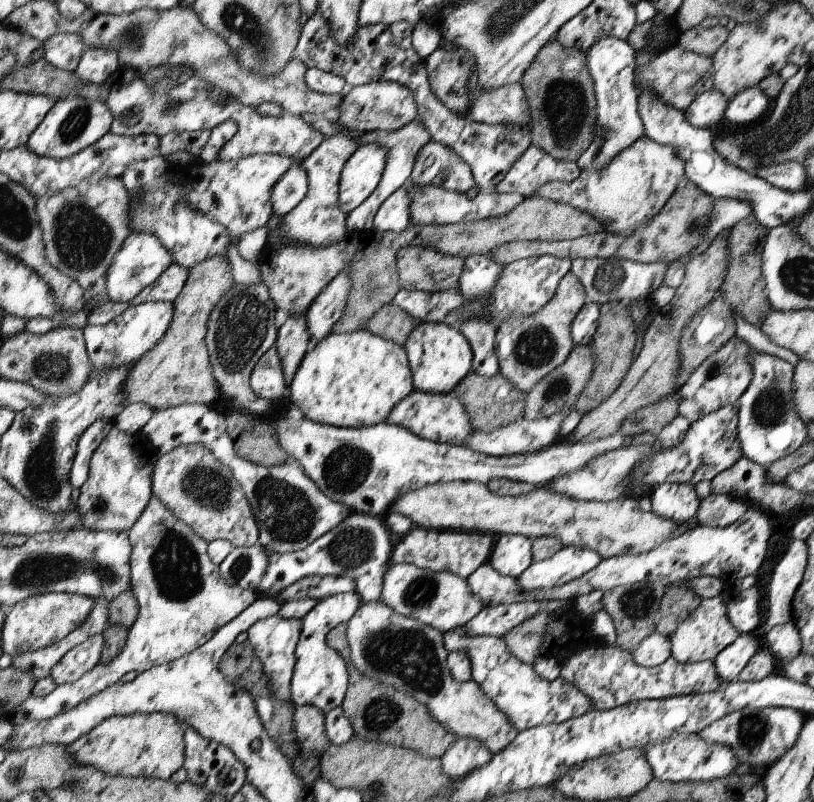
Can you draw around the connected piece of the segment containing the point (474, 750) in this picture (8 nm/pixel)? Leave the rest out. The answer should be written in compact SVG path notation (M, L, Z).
M457 737L452 748L441 756L442 771L454 780L468 776L492 760L490 749L474 738Z

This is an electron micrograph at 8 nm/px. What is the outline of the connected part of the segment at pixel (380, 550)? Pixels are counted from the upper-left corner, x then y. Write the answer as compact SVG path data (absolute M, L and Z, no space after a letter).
M350 513L334 530L326 532L310 543L308 548L288 554L268 552L268 568L262 582L256 586L254 595L257 598L280 594L285 588L306 576L348 576L354 581L354 589L361 602L378 602L382 600L383 578L389 568L392 554L391 532L384 523L384 518L372 514Z

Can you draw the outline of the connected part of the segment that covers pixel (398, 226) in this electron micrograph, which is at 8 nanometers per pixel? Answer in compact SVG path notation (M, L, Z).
M406 186L395 190L376 212L373 220L373 231L376 234L384 232L402 232L412 221L410 218L410 202L412 196L408 194Z

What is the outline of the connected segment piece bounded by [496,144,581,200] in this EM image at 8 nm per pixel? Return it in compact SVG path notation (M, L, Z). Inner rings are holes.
M531 144L496 186L496 191L520 194L526 200L534 198L536 190L548 182L574 182L580 171L577 162L558 162Z

